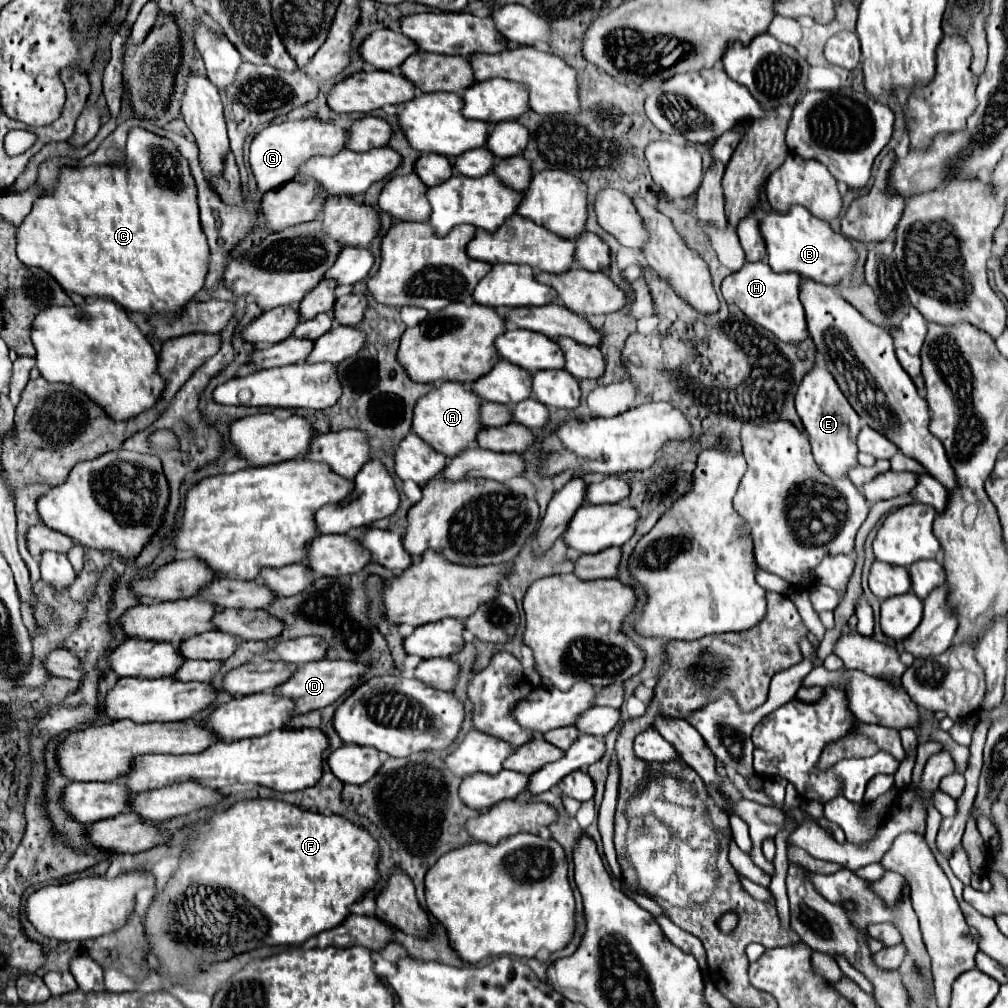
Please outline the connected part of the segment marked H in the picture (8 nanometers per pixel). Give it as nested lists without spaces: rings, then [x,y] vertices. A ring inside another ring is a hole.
[[[747,262],[739,272],[723,280],[721,292],[727,304],[737,306],[747,318],[773,332],[779,340],[783,340],[785,344],[799,344],[809,336],[805,324],[805,310],[799,300],[799,286],[801,278],[793,272],[777,274],[765,262]]]

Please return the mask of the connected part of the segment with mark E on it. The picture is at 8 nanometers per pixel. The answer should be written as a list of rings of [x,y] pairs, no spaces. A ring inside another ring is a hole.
[[[815,364],[815,368],[803,378],[795,396],[795,406],[809,436],[813,458],[819,468],[833,480],[845,478],[847,472],[857,466],[857,434],[861,428],[861,420],[823,364]]]

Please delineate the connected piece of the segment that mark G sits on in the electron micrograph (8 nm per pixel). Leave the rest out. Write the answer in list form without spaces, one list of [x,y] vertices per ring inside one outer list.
[[[307,118],[307,120],[293,120],[293,122],[281,122],[281,124],[271,124],[265,130],[261,130],[253,142],[251,142],[251,170],[255,174],[257,186],[261,192],[273,190],[283,186],[285,182],[293,180],[299,172],[299,166],[307,162],[311,156],[333,156],[345,150],[347,144],[347,130],[321,122],[317,118]]]

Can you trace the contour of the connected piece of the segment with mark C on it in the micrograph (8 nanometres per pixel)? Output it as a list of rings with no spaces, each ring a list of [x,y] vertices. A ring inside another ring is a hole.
[[[135,128],[129,132],[127,140],[127,166],[117,168],[117,166],[89,166],[89,168],[61,168],[59,174],[59,186],[55,190],[49,190],[43,198],[39,198],[33,204],[31,214],[21,222],[17,228],[17,256],[23,264],[27,266],[37,266],[49,272],[67,292],[79,294],[79,296],[99,296],[99,298],[109,298],[117,304],[121,304],[125,310],[139,312],[145,318],[151,316],[179,316],[183,308],[195,298],[195,294],[203,288],[207,268],[209,268],[209,246],[207,238],[201,230],[199,222],[199,208],[197,208],[197,194],[195,194],[195,182],[191,178],[187,160],[179,156],[175,150],[173,142],[159,138],[143,128]]]

